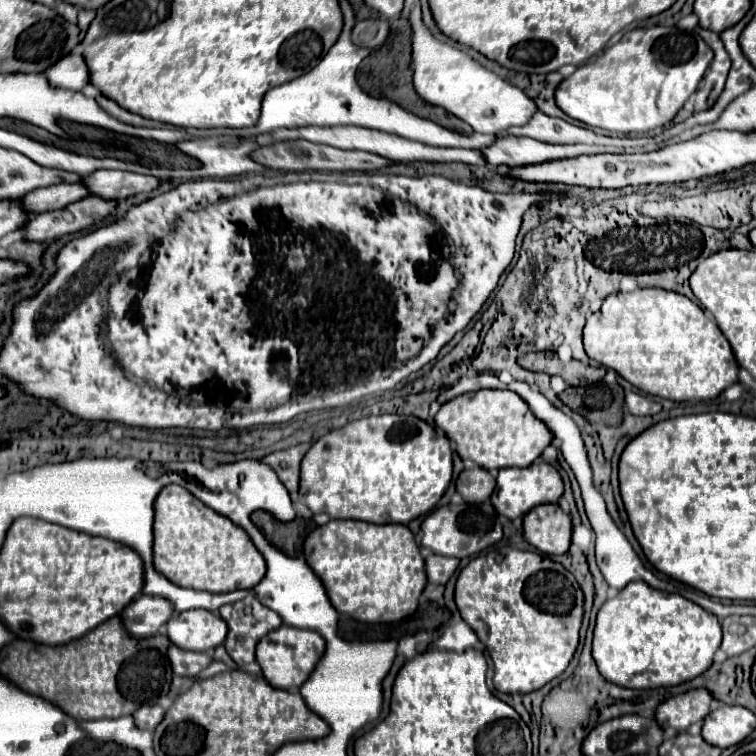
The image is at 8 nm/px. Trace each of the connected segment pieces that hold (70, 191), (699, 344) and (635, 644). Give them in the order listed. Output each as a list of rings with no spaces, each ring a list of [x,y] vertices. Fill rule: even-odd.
[[[81,182],[75,184],[57,184],[57,186],[47,186],[47,188],[37,188],[21,198],[21,206],[29,214],[41,214],[49,210],[59,210],[65,208],[71,202],[77,202],[85,198],[89,192],[85,192],[85,186]]]
[[[639,288],[635,292],[615,292],[611,296],[607,296],[603,300],[599,312],[593,312],[593,314],[587,316],[587,322],[585,322],[585,328],[583,328],[583,346],[585,346],[585,352],[587,352],[589,358],[593,358],[595,362],[599,362],[605,368],[613,368],[617,374],[621,374],[627,382],[637,386],[641,392],[661,396],[661,398],[669,398],[669,400],[677,400],[677,402],[681,402],[681,400],[709,400],[709,398],[719,396],[725,388],[729,388],[731,384],[737,382],[735,356],[731,352],[727,338],[719,330],[719,326],[697,304],[693,304],[687,296],[675,294],[675,292],[669,292],[669,290],[661,290],[661,288]]]
[[[629,582],[597,614],[593,660],[605,680],[623,688],[677,686],[705,672],[719,644],[721,624],[715,614],[679,594],[655,590],[645,582]]]

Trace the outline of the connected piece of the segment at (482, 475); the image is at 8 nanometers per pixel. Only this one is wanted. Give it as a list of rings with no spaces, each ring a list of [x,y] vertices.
[[[473,466],[473,468],[465,468],[457,482],[455,482],[455,488],[457,492],[463,496],[465,502],[469,504],[477,504],[477,502],[485,502],[491,494],[493,494],[493,488],[495,488],[495,478],[479,468],[479,466]]]

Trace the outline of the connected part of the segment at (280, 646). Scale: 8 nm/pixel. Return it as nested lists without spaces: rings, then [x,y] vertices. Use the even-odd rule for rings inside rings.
[[[281,626],[275,630],[275,640],[265,636],[257,642],[257,650],[255,650],[255,660],[259,662],[265,680],[273,686],[273,688],[281,688],[281,690],[295,690],[297,686],[301,686],[311,670],[315,668],[315,664],[319,662],[321,654],[325,652],[325,640],[311,630],[297,630],[291,626]],[[301,664],[303,664],[303,672],[301,672]]]

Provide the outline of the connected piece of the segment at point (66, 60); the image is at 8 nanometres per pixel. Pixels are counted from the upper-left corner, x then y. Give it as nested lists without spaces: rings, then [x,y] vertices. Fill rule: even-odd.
[[[83,54],[61,56],[55,64],[43,70],[43,76],[49,80],[51,86],[65,88],[65,90],[81,90],[83,86],[89,84],[89,74],[87,74]],[[77,66],[79,70],[85,70],[85,72],[73,72]]]

